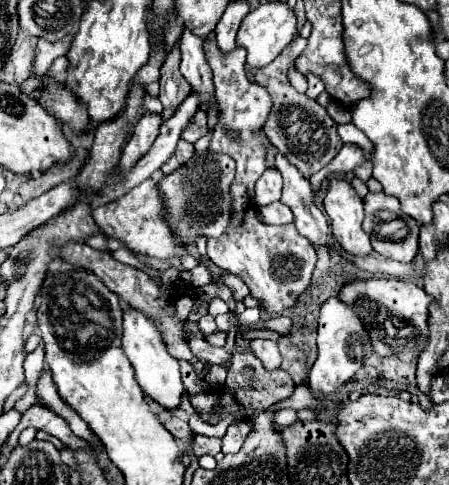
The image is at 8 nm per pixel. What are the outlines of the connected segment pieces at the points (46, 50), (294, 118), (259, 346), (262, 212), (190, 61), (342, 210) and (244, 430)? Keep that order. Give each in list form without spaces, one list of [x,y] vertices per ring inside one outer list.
[[[39,40],[37,46],[37,56],[35,56],[35,74],[33,76],[43,76],[49,66],[53,64],[53,60],[61,54],[65,54],[71,46],[71,40],[61,40],[61,42],[47,42],[47,40]]]
[[[295,38],[269,66],[259,68],[255,72],[255,84],[263,86],[269,96],[273,98],[271,116],[263,124],[263,132],[269,138],[269,142],[277,148],[277,152],[283,152],[299,172],[303,172],[305,178],[319,172],[323,166],[329,164],[329,160],[335,156],[335,146],[341,146],[339,138],[335,136],[337,122],[327,114],[323,106],[317,104],[317,100],[307,98],[305,94],[299,94],[287,80],[289,64],[303,52],[307,46],[305,38]]]
[[[253,340],[249,350],[263,362],[263,366],[267,370],[281,368],[281,354],[279,354],[277,342],[273,342],[273,340]]]
[[[275,202],[275,204],[259,208],[259,220],[263,220],[265,224],[275,226],[275,224],[293,222],[293,216],[291,216],[291,210],[283,202]]]
[[[187,28],[181,36],[181,74],[191,84],[191,90],[199,94],[201,108],[209,108],[209,104],[215,104],[215,86],[213,86],[213,74],[203,54],[203,38],[193,36]]]
[[[341,174],[329,176],[329,186],[325,192],[325,212],[331,218],[333,236],[347,252],[355,256],[369,256],[373,252],[371,240],[361,228],[363,200]]]
[[[239,420],[227,428],[227,434],[223,436],[223,454],[235,454],[243,446],[247,434],[251,432],[253,422],[251,420]]]

